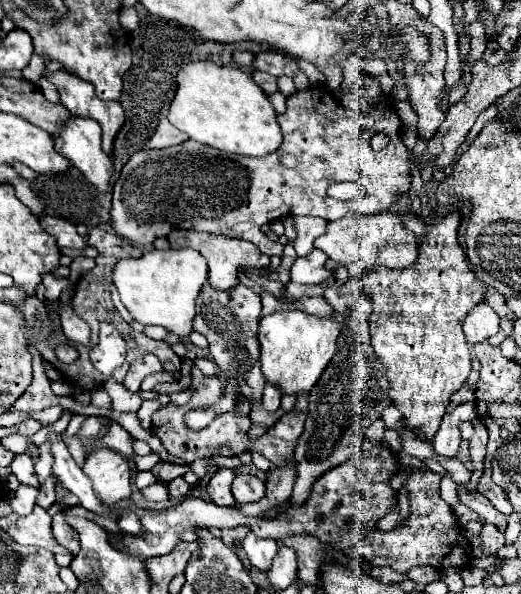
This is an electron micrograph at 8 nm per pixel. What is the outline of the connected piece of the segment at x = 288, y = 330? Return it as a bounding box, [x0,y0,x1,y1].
[260,310,340,394]

